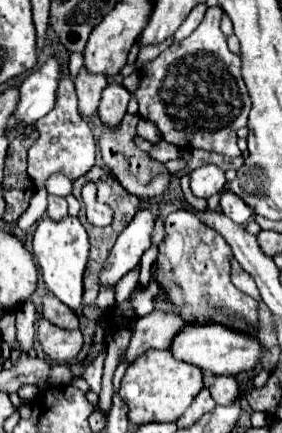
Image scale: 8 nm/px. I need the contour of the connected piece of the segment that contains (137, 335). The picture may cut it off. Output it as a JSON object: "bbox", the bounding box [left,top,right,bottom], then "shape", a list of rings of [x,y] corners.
{"bbox":[124,310,192,362],"shape":[[[154,310],[148,316],[138,318],[138,322],[132,330],[132,340],[128,344],[124,360],[134,362],[148,348],[168,350],[172,346],[172,340],[176,338],[176,334],[190,324],[192,322],[184,320],[180,314],[162,312],[162,310]]]}

